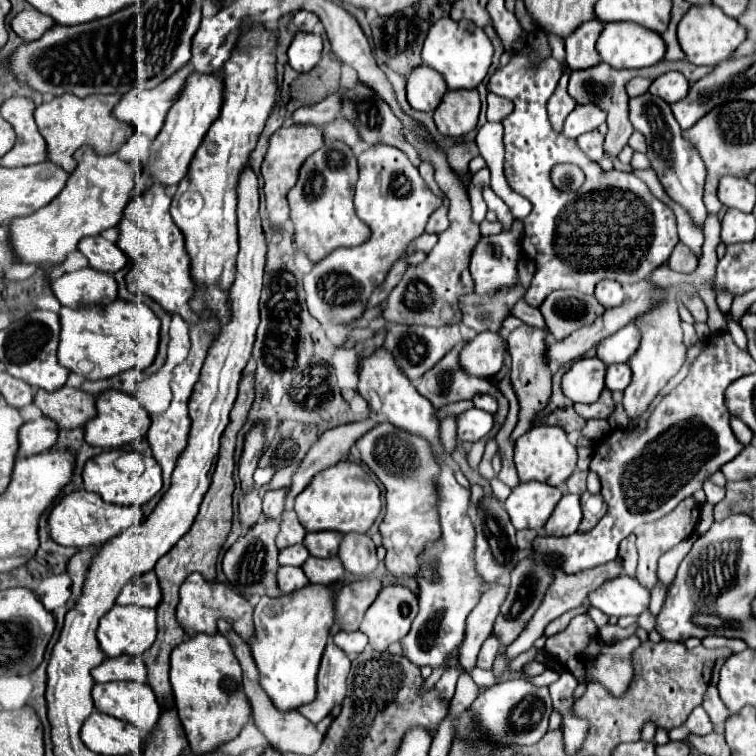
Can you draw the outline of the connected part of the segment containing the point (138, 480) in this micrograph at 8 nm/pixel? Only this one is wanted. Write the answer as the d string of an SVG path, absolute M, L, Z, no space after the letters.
M134 450L122 453L121 451L109 451L109 453L95 455L93 459L85 463L83 485L87 491L101 495L103 501L107 503L145 505L155 493L161 491L163 479L161 479L161 467L153 457L143 457L140 452Z

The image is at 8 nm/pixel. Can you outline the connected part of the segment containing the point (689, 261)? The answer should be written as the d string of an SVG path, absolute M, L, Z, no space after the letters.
M677 243L677 247L673 249L671 257L669 257L669 267L673 271L679 271L679 273L691 273L697 269L697 261L695 261L695 255L693 251L683 245L683 243Z

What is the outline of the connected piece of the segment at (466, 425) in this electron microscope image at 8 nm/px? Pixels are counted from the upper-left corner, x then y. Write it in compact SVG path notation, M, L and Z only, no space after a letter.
M473 407L473 409L457 415L457 439L475 443L475 441L483 439L485 435L489 435L493 425L495 425L493 415Z

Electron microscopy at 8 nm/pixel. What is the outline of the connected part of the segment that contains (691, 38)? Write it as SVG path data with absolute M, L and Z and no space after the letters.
M705 3L705 5L695 5L685 13L685 17L679 23L677 35L679 35L681 49L685 51L687 59L693 65L715 67L723 59L727 59L745 41L747 31L745 31L745 27L741 27L737 23L737 19L731 19L729 15L721 13L721 9L717 9L713 3Z

